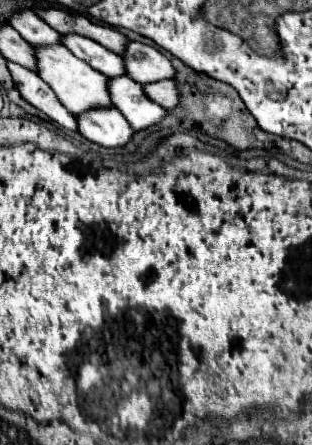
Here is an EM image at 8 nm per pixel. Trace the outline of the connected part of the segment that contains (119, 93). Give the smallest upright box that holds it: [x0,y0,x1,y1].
[109,77,169,131]

